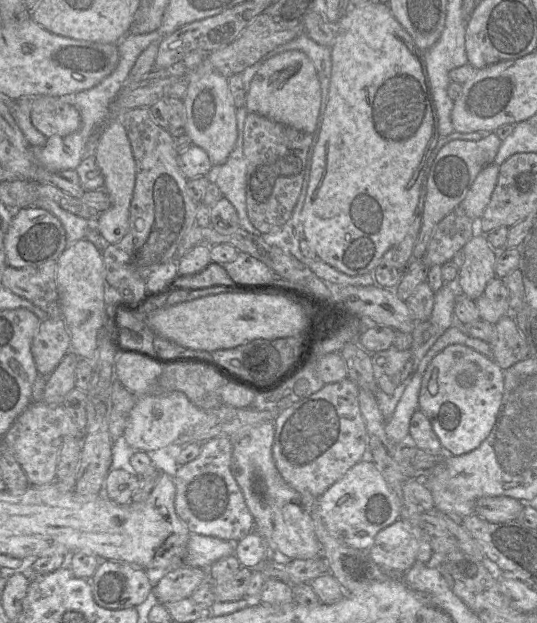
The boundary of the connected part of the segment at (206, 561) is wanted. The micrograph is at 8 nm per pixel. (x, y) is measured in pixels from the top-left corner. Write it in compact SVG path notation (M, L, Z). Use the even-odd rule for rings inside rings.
M191 534L187 543L184 566L207 569L217 560L235 555L236 542Z

